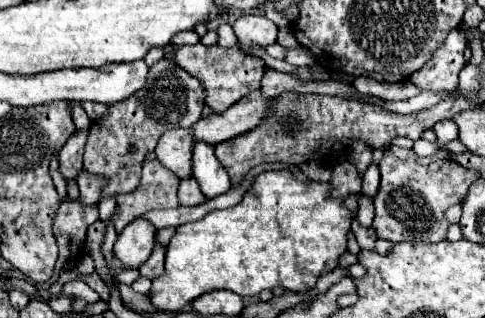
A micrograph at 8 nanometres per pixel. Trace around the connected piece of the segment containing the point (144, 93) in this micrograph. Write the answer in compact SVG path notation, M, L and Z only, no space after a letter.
M156 61L148 69L146 83L162 83L162 89L156 85L146 85L128 99L108 105L108 113L90 125L88 141L84 147L84 169L106 181L102 197L116 197L120 193L136 191L142 175L142 161L150 151L154 151L158 139L170 129L192 127L202 115L206 97L204 89L198 79L194 79L182 67L168 65L158 79Z

